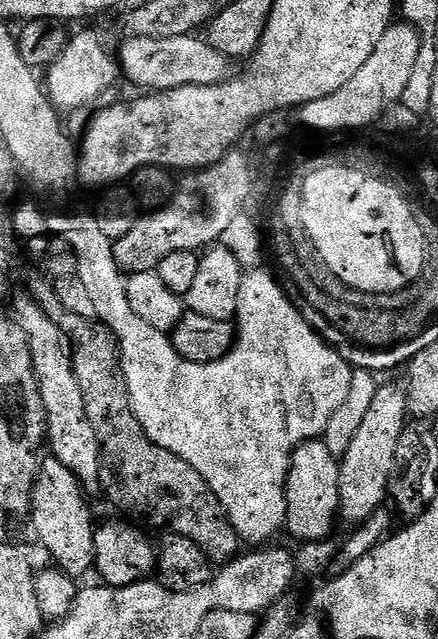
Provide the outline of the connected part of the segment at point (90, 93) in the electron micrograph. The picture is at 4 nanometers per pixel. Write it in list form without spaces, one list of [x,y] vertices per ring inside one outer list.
[[[85,29],[82,33],[74,32],[69,38],[69,45],[63,51],[63,55],[59,55],[59,59],[55,64],[48,66],[49,81],[47,77],[47,97],[57,109],[65,109],[64,111],[72,111],[75,109],[83,109],[92,106],[92,101],[97,101],[113,84],[119,79],[119,62],[118,54],[115,49],[109,46],[109,41],[97,29]]]

